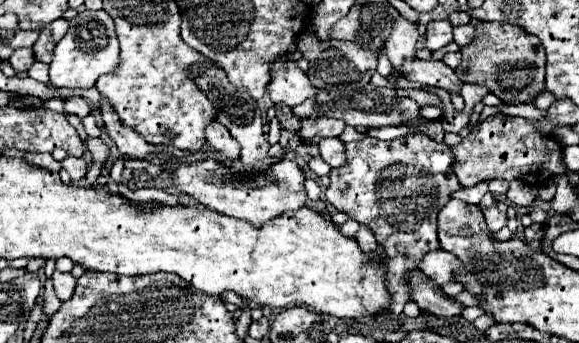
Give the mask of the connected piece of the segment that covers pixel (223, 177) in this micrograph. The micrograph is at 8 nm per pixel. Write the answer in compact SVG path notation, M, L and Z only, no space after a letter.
M203 159L195 163L181 163L173 173L173 185L181 191L203 203L205 207L223 213L227 217L243 219L253 227L261 227L273 217L279 217L287 209L299 209L307 201L305 175L299 165L291 159L281 159L271 165L269 171L261 173L253 181L243 181L241 175L235 175L231 169L223 167L215 159Z

